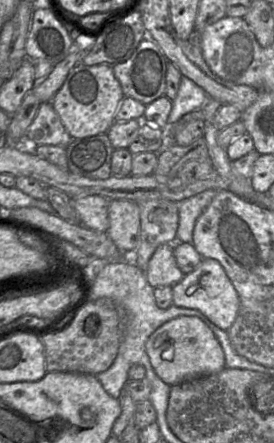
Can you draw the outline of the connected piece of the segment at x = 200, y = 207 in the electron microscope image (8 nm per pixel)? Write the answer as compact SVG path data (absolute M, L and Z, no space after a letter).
M209 189L177 203L179 213L179 223L176 234L177 242L192 244L195 223L218 191L219 190Z

